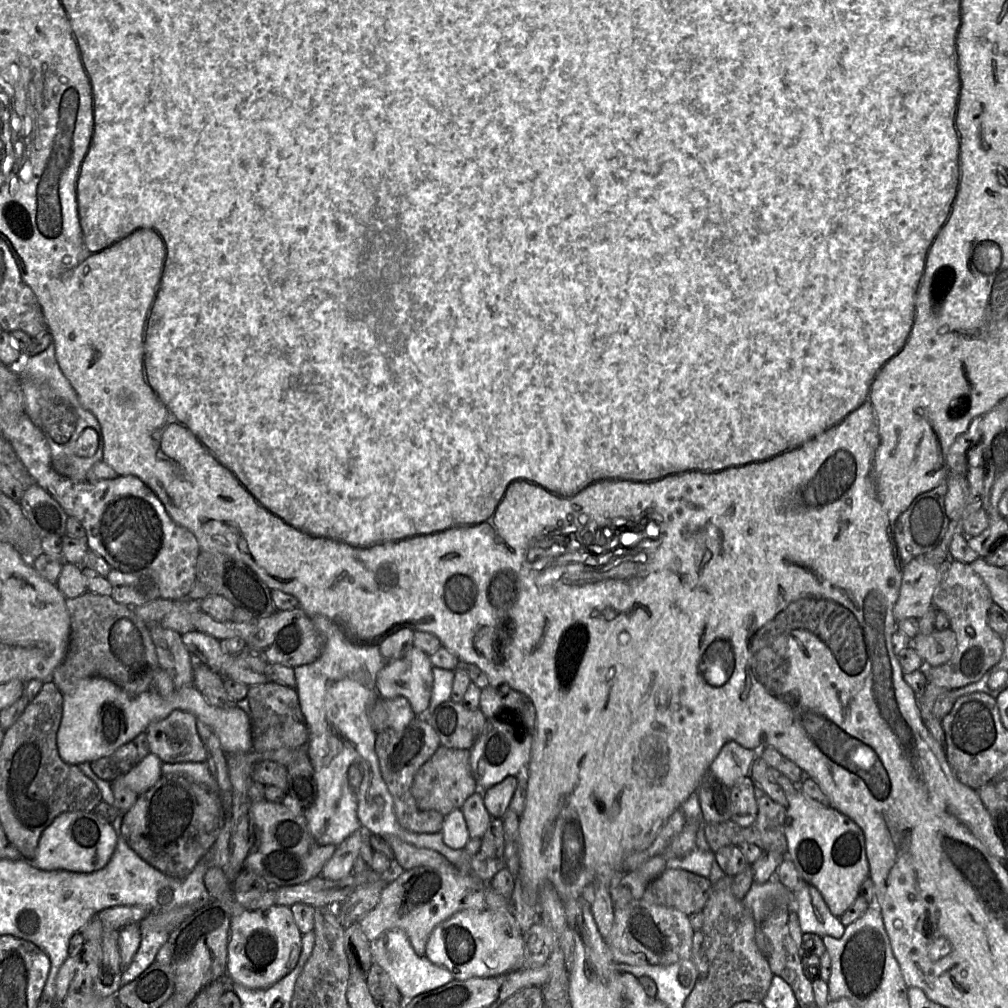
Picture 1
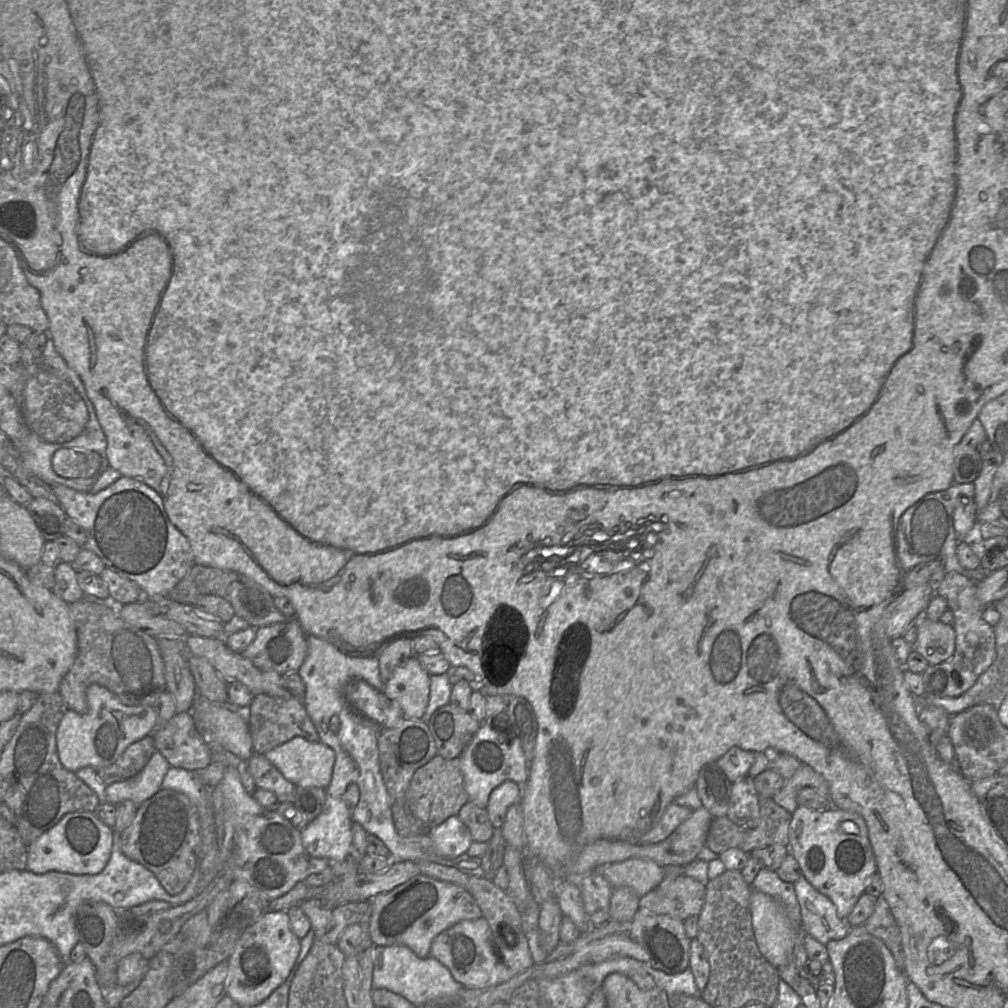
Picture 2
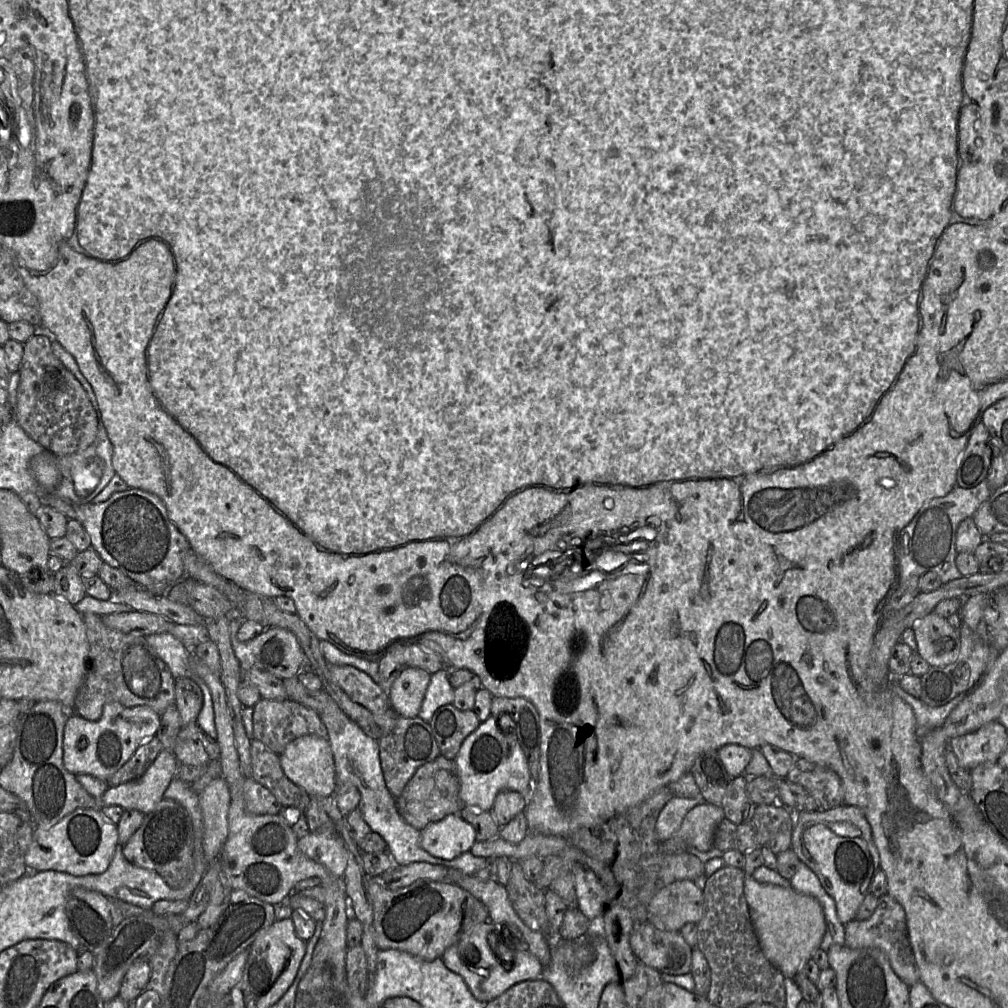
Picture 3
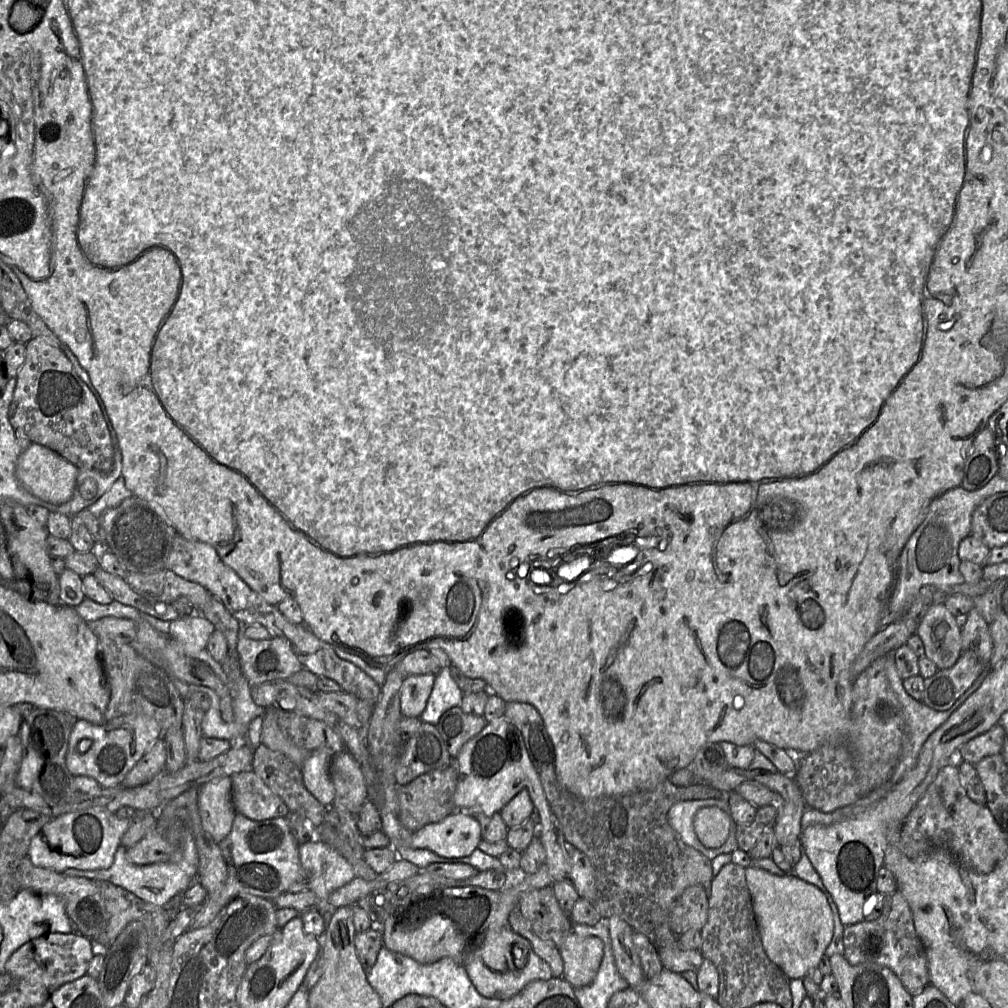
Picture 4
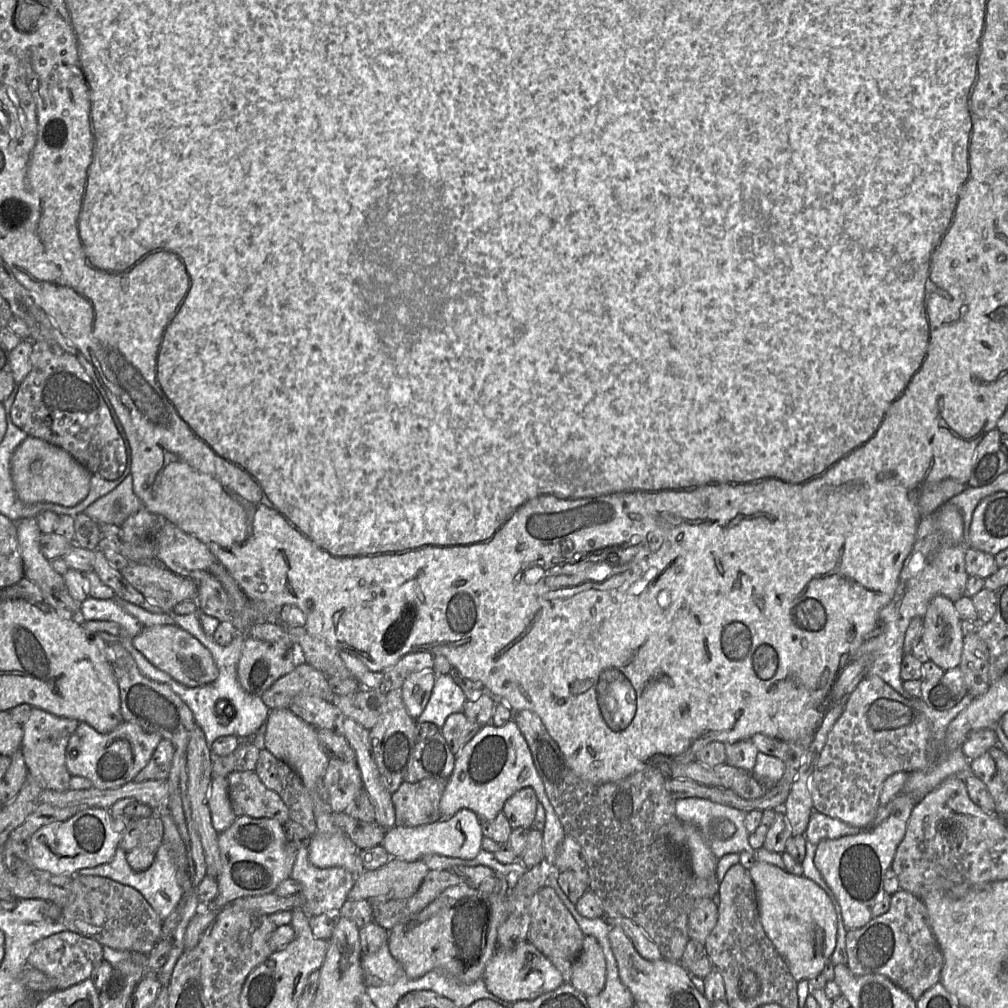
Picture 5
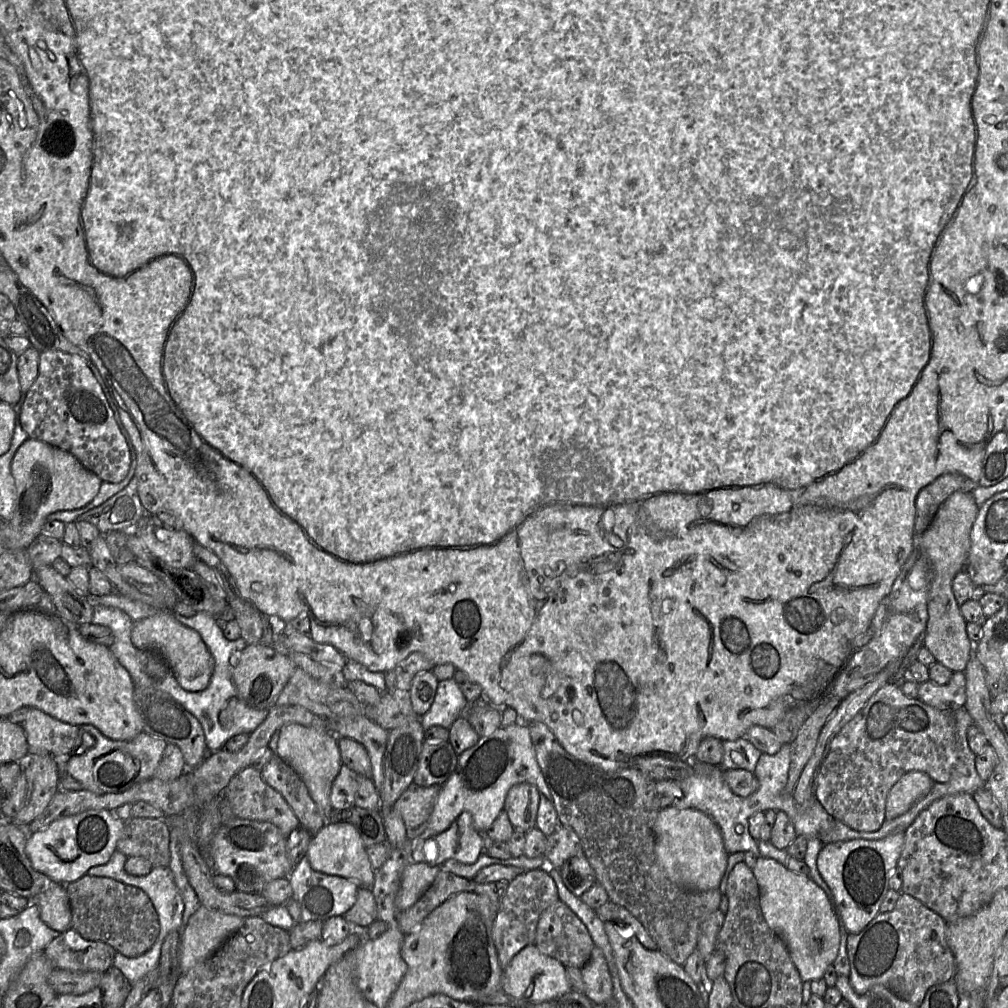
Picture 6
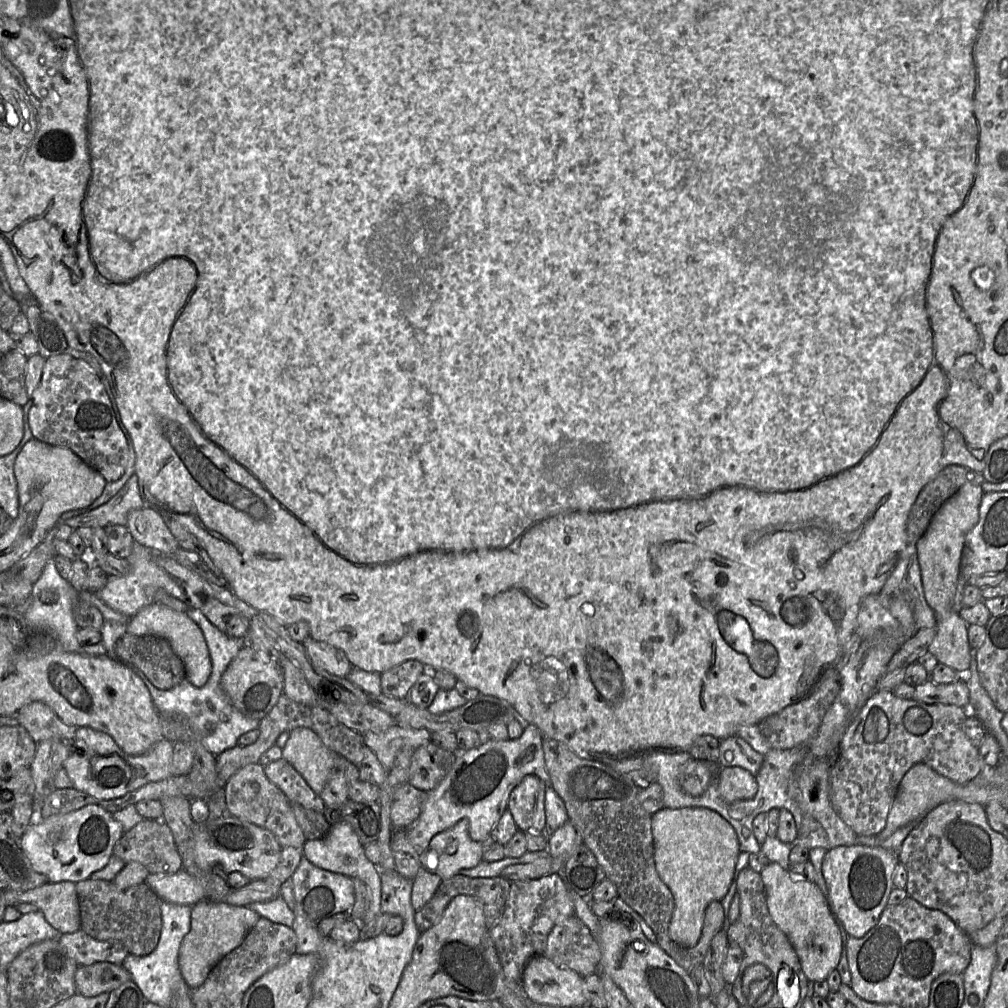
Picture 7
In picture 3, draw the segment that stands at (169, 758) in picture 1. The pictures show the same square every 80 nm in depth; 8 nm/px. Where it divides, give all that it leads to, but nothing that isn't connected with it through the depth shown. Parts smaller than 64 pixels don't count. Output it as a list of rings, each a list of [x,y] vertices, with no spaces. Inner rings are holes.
[[[190,723],[180,729],[172,753],[180,764],[200,766],[218,759],[219,746],[197,723]]]

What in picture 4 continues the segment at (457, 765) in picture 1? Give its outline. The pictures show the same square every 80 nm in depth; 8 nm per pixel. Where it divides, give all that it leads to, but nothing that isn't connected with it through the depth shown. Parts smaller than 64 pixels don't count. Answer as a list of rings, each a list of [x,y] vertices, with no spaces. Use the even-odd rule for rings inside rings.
[[[454,759],[452,764],[442,770],[433,770],[419,775],[411,782],[397,787],[397,815],[400,823],[414,832],[426,824],[438,822],[456,811],[453,795],[457,784]]]

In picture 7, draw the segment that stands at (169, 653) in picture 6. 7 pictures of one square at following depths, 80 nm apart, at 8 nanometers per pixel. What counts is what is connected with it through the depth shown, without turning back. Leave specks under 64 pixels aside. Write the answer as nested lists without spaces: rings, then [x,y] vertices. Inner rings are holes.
[[[153,603],[128,620],[127,632],[136,635],[153,635],[166,639],[173,652],[182,660],[185,679],[195,687],[203,687],[210,678],[212,663],[209,649],[200,627],[188,617],[186,612],[173,610],[165,605]]]

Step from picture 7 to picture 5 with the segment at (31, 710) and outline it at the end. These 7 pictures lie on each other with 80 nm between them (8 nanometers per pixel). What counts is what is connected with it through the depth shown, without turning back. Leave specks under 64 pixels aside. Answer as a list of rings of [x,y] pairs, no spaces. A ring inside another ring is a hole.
[[[33,708],[29,718],[22,724],[23,738],[21,751],[23,753],[25,765],[30,777],[40,779],[46,790],[63,792],[69,789],[71,775],[66,768],[66,748],[70,737],[75,732],[78,724],[75,719],[55,716],[39,708]]]

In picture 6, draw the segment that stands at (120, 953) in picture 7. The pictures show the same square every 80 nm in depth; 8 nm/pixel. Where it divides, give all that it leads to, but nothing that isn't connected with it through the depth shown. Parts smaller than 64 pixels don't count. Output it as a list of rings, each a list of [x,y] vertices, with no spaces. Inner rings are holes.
[[[69,929],[54,938],[43,950],[56,969],[73,972],[101,972],[114,967],[117,951],[109,944],[84,939]]]

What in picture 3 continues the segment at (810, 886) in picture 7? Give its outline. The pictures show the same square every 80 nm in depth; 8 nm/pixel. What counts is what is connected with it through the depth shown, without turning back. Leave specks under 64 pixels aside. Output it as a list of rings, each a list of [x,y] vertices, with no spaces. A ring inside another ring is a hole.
[[[745,875],[744,893],[751,921],[760,948],[785,978],[793,978],[820,948],[827,924],[823,908],[814,896],[795,891],[792,887],[760,883],[752,875]]]

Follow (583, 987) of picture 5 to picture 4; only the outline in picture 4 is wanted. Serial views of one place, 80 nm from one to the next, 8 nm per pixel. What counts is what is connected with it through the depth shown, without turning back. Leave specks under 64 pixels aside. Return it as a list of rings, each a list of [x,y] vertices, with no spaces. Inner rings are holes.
[[[570,933],[557,946],[564,964],[563,978],[573,987],[579,988],[590,985],[597,975],[603,956],[603,943],[598,937],[589,936],[582,938],[582,935]]]

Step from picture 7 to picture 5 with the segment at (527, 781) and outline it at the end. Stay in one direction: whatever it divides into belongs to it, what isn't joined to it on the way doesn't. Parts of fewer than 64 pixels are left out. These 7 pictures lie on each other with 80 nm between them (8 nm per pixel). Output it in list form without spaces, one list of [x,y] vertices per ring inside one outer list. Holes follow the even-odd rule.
[[[531,787],[518,790],[506,800],[502,813],[506,816],[512,829],[533,828],[537,802],[536,794]]]

